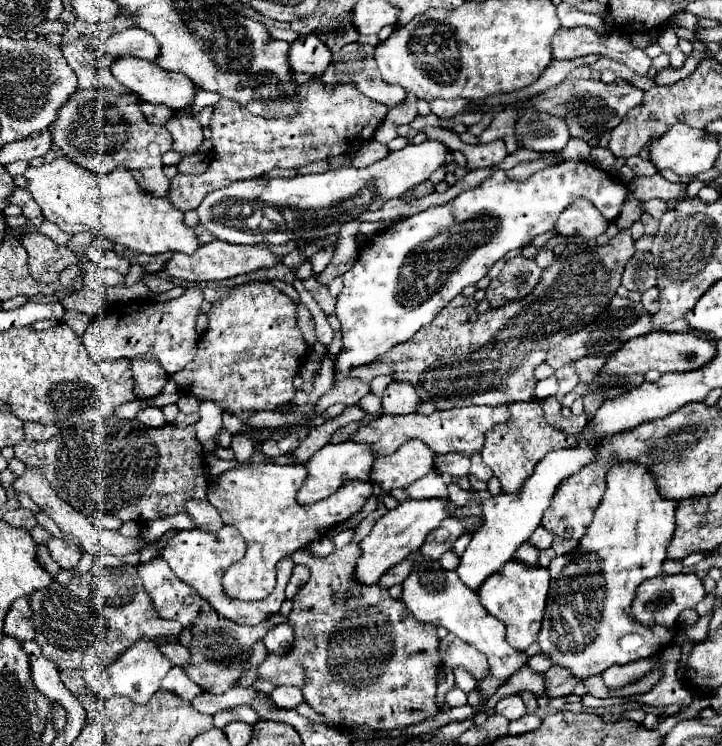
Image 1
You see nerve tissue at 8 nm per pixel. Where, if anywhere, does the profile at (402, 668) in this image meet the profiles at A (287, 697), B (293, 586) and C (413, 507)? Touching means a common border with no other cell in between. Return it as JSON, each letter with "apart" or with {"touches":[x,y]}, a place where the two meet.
{"A":{"touches":[296,686]},"B":{"touches":[306,581]},"C":{"touches":[354,569]}}

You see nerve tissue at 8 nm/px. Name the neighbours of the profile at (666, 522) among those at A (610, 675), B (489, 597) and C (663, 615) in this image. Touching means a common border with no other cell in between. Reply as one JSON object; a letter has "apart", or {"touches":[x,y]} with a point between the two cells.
{"A":{"touches":[629,662]},"B":{"touches":[545,604]},"C":{"touches":[635,598]}}

